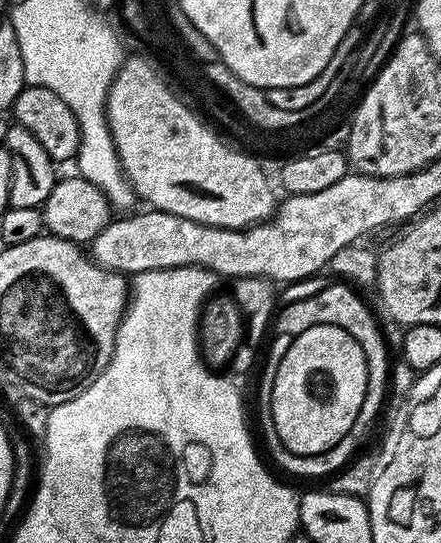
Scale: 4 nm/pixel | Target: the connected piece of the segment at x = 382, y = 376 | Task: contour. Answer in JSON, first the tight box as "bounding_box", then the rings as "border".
{"bounding_box":[268,290,391,477],"border":[[[356,290],[352,291],[351,297],[355,297],[355,301],[359,302],[355,303],[355,313],[349,313],[349,321],[342,328],[347,329],[347,333],[351,333],[351,337],[355,337],[355,341],[359,341],[359,349],[363,349],[363,357],[367,361],[367,393],[365,394],[365,400],[359,409],[359,417],[356,419],[355,425],[351,425],[347,437],[343,437],[343,441],[339,441],[333,447],[330,447],[323,455],[296,455],[287,450],[282,443],[272,443],[272,445],[268,446],[274,461],[279,466],[293,471],[294,476],[297,477],[301,477],[304,471],[323,471],[327,477],[340,472],[354,458],[352,455],[356,453],[357,446],[368,437],[369,430],[372,429],[373,422],[377,419],[377,414],[380,411],[382,414],[383,404],[387,399],[391,358],[389,359],[389,351],[385,348],[385,339],[381,336],[381,331],[377,328],[377,323],[373,320],[372,313],[369,312],[368,302]]]}

